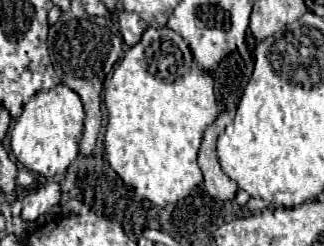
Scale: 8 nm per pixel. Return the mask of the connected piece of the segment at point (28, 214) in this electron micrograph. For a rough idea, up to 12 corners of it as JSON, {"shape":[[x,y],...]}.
{"shape":[[47,182],[23,198],[21,218],[59,214],[59,184]]}

